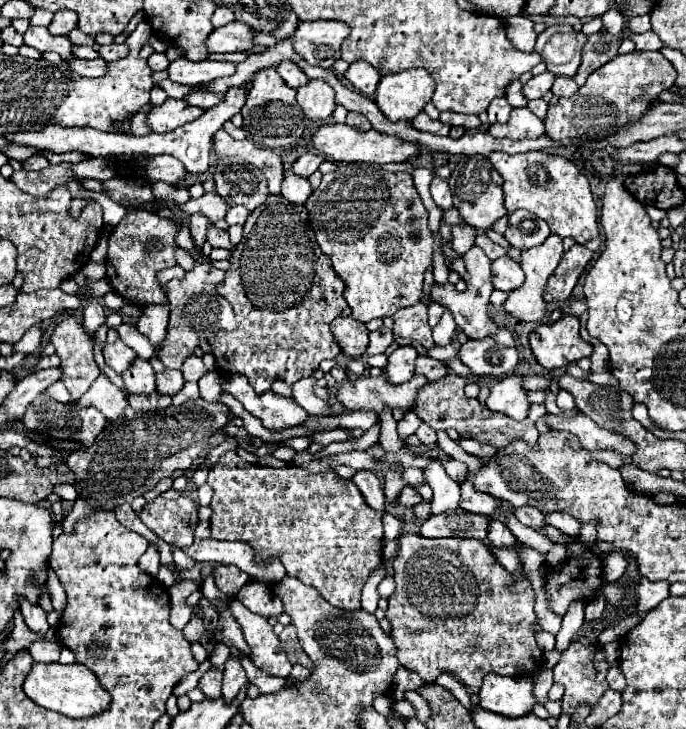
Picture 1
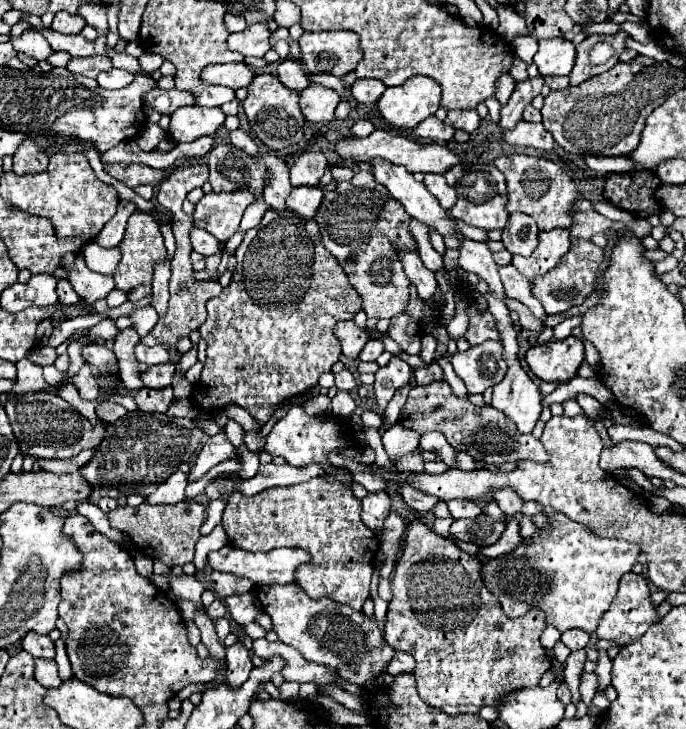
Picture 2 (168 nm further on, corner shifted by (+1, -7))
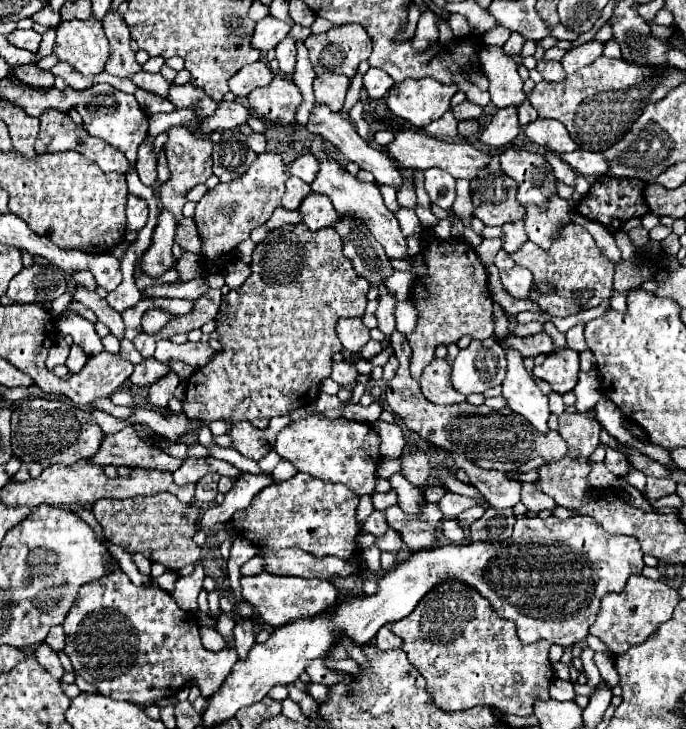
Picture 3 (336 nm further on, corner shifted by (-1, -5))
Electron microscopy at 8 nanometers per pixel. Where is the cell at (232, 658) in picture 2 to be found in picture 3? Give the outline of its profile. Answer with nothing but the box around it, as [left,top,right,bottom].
[234,618,254,662]

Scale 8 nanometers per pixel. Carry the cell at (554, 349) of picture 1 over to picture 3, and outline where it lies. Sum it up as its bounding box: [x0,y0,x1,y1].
[532,348,580,392]

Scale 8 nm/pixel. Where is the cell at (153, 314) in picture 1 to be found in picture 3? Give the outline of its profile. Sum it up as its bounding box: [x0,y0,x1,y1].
[142,210,176,278]

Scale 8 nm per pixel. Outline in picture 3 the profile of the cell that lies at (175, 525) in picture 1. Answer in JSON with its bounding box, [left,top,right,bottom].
[92,494,202,570]

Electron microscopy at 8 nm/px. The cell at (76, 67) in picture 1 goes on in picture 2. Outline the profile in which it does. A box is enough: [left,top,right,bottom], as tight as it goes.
[96,68,134,90]

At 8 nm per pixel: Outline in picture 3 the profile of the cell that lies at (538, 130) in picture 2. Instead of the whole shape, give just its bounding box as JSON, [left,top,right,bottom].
[524,118,578,154]

